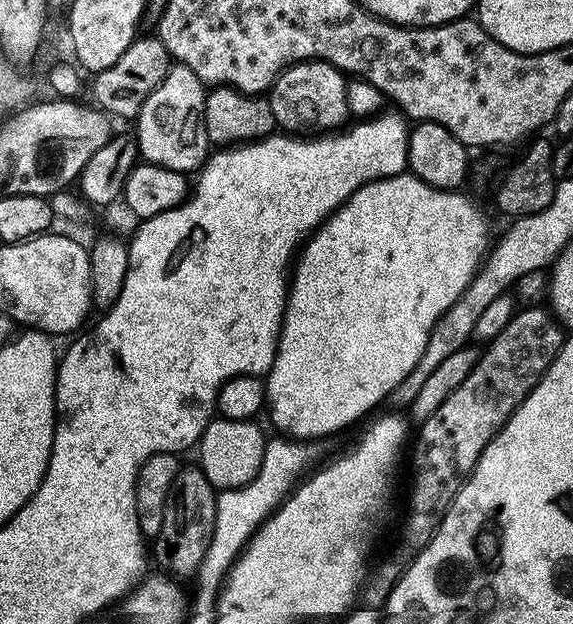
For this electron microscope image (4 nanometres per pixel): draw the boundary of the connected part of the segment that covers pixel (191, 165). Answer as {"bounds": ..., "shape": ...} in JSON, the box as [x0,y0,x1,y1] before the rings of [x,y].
{"bounds":[136,63,212,175],"shape":[[[177,63],[169,66],[166,78],[147,95],[136,118],[136,146],[143,162],[185,175],[193,174],[205,162],[212,149],[204,123],[207,92],[207,86],[188,66]]]}

